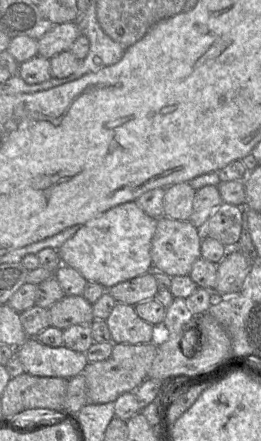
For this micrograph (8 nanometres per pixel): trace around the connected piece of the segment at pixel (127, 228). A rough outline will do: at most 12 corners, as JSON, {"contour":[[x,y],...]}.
{"contour":[[134,201],[83,224],[61,265],[106,290],[153,268],[157,219]]}

